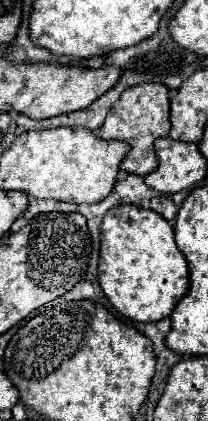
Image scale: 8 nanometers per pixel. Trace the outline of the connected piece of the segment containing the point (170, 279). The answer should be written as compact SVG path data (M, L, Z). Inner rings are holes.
M131 204L110 208L102 222L98 280L106 298L122 316L134 322L168 318L190 286L188 264L176 246L170 222L154 210Z

